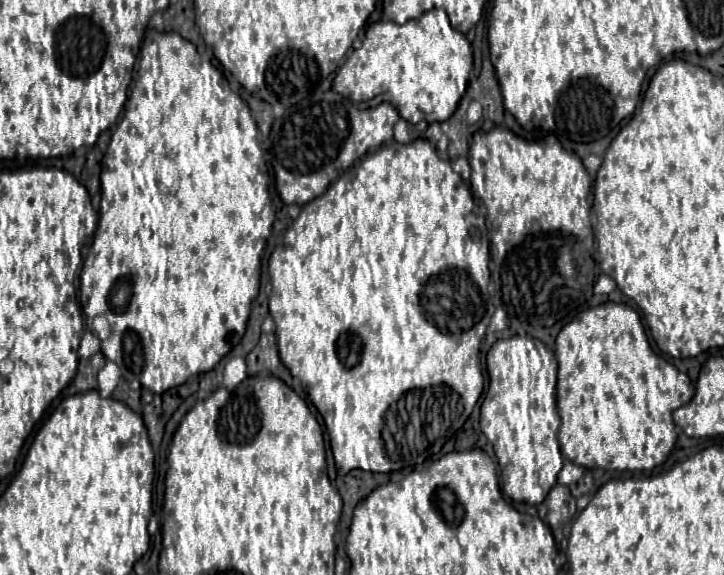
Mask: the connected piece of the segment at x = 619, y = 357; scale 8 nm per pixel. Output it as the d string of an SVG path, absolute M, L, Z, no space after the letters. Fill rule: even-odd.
M608 301L578 313L558 333L554 355L560 383L556 385L556 397L560 395L557 439L566 459L588 469L596 465L614 471L648 471L666 461L678 437L672 413L692 399L694 385L686 373L652 351L636 309Z

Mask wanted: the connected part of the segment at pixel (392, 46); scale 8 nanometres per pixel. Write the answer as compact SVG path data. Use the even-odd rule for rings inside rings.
M430 9L416 19L398 25L394 21L378 21L368 25L364 41L350 57L342 63L334 77L334 91L350 99L356 107L376 107L378 103L390 103L398 109L400 117L408 123L418 121L446 121L458 107L460 97L466 91L468 75L472 71L472 47L468 39L450 27L448 15L444 9Z

